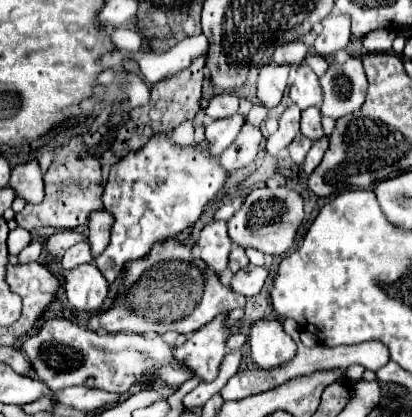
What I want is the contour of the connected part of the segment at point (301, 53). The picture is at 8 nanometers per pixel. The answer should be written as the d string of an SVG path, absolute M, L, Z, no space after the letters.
M294 40L290 44L280 44L274 50L274 62L276 64L290 64L290 66L298 66L304 62L308 54L308 48L302 40Z

